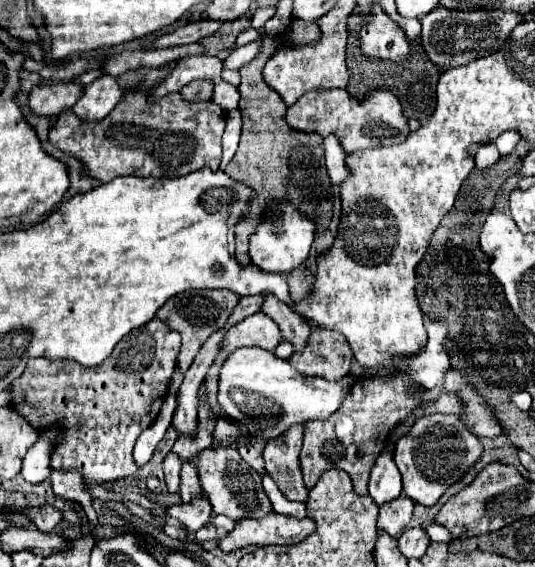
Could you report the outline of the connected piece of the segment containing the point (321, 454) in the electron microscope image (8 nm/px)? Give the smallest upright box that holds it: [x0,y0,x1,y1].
[301,374,425,494]

